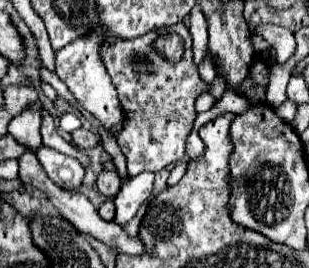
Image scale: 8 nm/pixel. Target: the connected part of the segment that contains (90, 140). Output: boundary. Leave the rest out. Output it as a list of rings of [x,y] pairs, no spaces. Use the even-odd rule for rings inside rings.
[[[76,129],[76,131],[72,131],[72,137],[80,149],[90,149],[90,147],[98,145],[98,135],[90,129]]]

